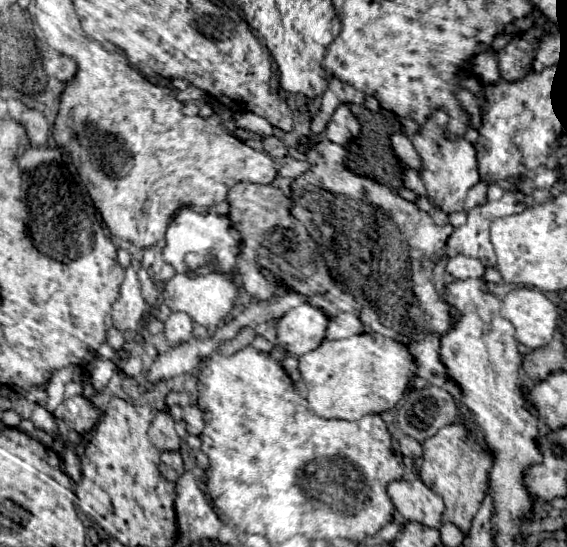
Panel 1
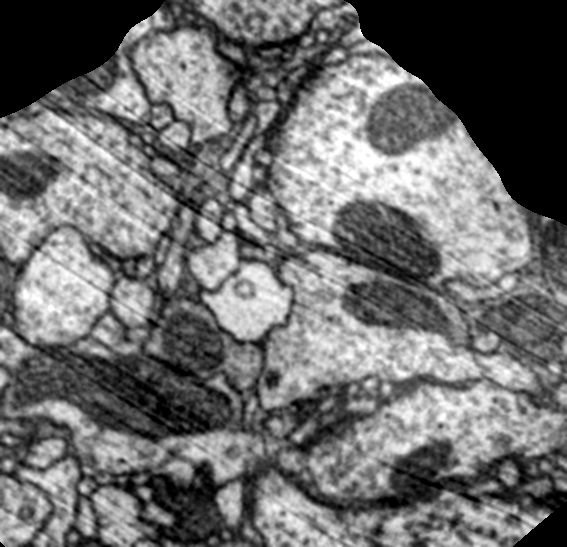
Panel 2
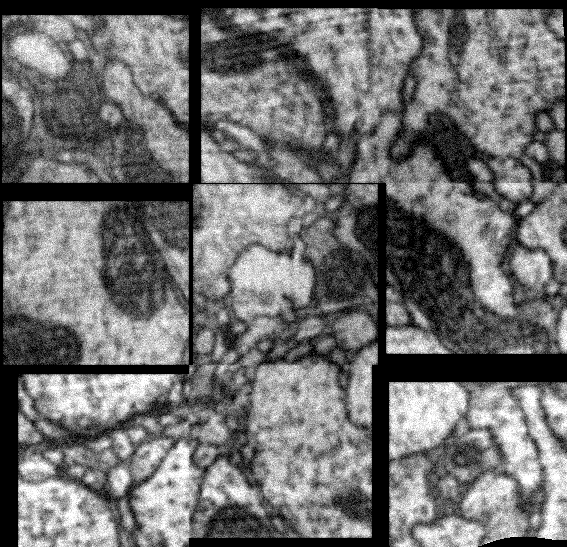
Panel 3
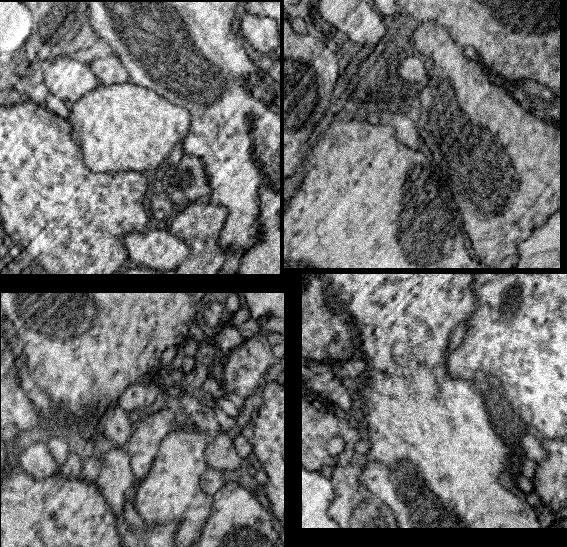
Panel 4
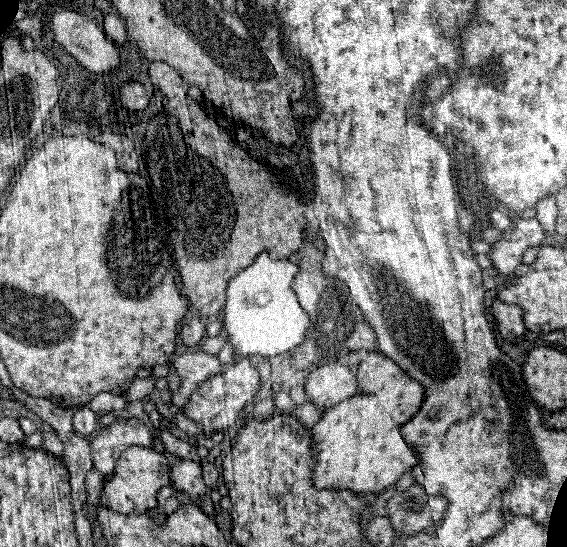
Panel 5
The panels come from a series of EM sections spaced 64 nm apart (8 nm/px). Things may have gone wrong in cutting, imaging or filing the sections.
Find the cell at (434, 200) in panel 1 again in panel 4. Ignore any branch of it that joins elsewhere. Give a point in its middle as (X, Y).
(553, 479)

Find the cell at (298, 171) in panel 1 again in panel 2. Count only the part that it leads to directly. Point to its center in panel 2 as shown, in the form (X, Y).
(250, 407)

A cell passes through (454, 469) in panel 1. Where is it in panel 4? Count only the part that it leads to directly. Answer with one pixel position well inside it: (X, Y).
(200, 224)

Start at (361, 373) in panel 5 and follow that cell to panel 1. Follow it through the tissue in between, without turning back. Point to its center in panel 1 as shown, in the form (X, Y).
(347, 325)

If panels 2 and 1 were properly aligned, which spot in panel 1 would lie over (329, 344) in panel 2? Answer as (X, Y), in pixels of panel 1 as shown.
(182, 156)

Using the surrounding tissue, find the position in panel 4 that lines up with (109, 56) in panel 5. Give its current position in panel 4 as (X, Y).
(379, 31)

